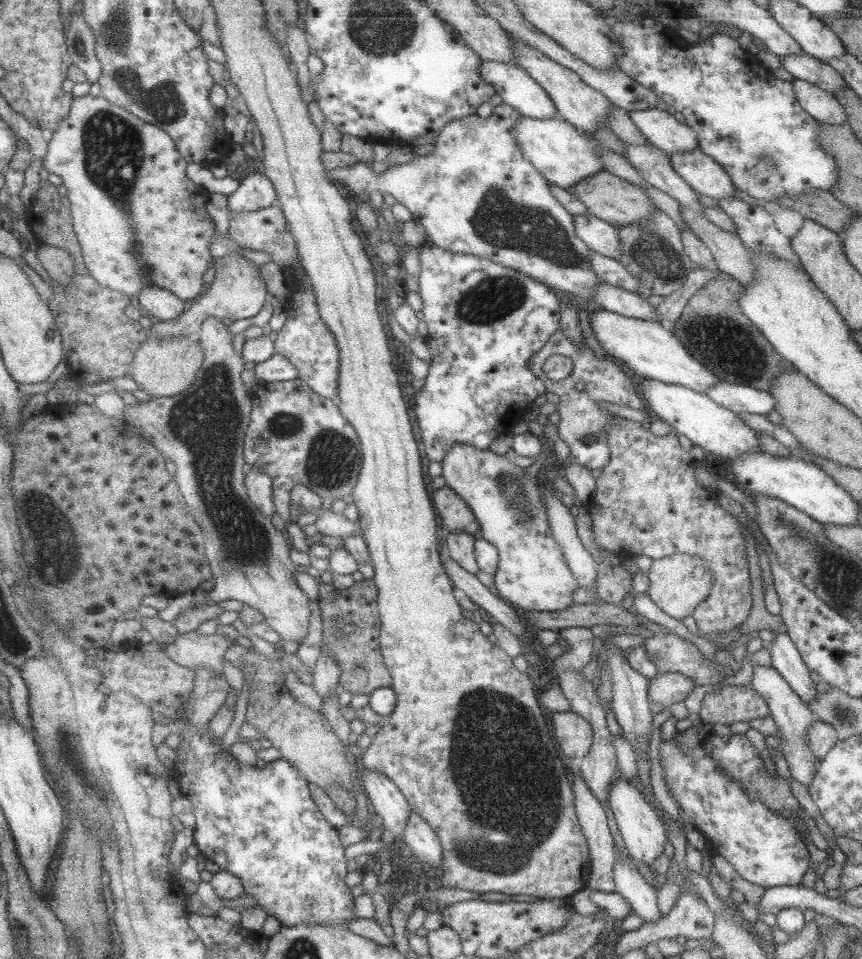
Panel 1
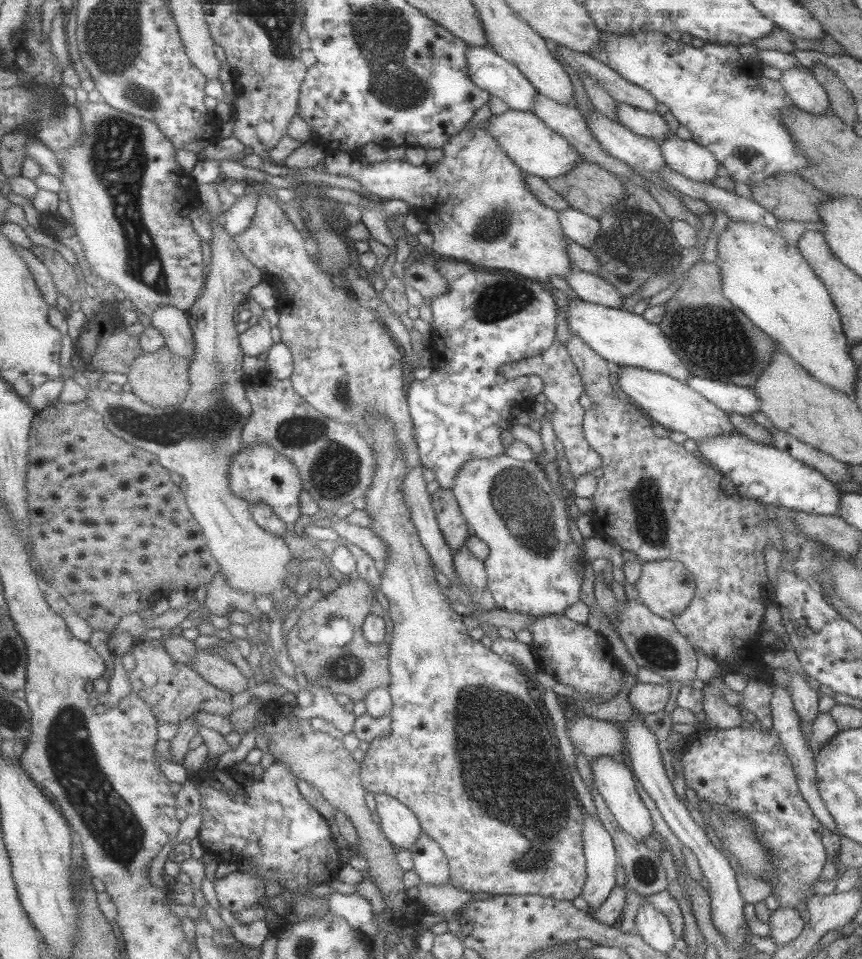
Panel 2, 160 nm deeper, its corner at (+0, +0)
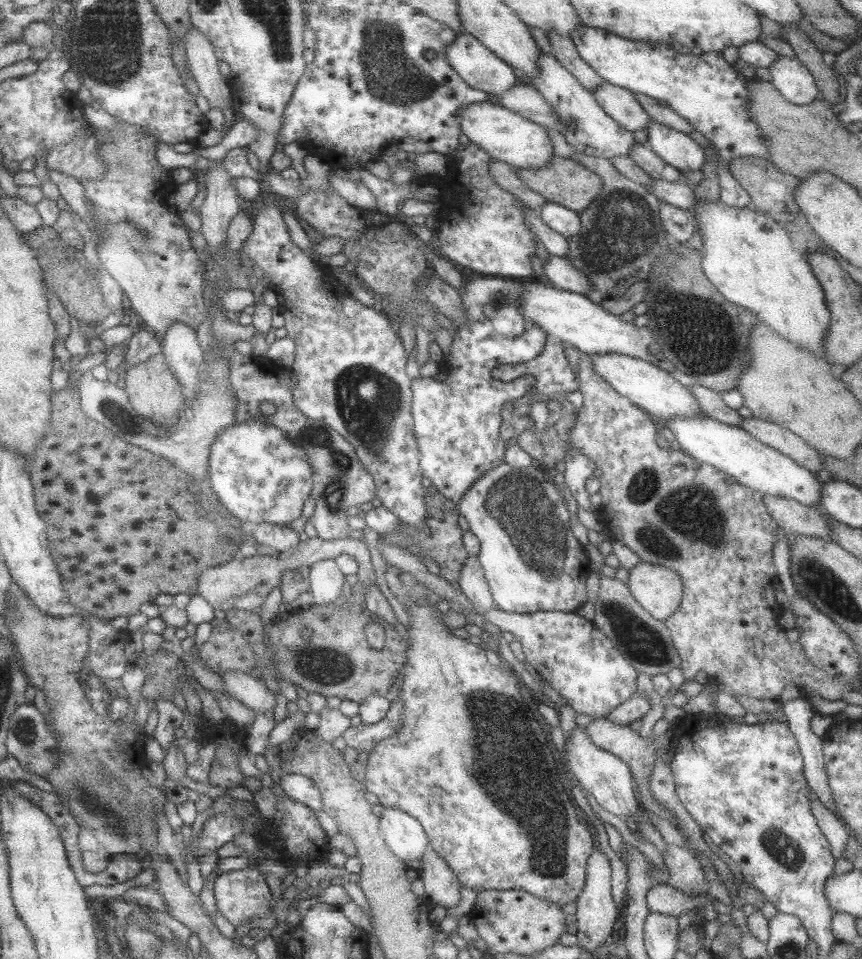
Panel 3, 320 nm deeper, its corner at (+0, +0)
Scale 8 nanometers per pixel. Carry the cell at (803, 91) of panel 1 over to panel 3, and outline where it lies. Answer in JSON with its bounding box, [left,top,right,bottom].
[767,55,820,105]

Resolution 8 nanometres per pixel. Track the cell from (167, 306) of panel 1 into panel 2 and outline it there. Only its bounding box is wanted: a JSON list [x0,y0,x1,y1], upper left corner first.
[150,306,197,359]

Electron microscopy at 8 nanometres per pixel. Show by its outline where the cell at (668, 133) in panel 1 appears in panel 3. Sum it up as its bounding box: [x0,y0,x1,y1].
[592,82,650,130]

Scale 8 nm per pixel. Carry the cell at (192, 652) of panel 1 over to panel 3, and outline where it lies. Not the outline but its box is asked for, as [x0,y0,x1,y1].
[222,670,275,712]

